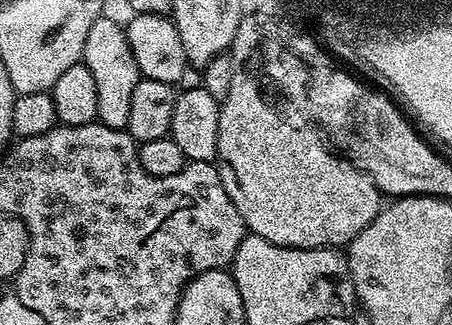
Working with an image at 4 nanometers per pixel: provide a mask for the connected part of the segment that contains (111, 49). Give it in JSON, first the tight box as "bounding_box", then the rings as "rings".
{"bounding_box":[83,17,142,128],"rings":[[[101,17],[90,25],[90,34],[86,37],[83,63],[94,76],[94,89],[98,93],[97,120],[107,127],[127,128],[130,121],[130,100],[134,94],[134,85],[142,77],[134,53],[130,53],[130,41],[123,22],[115,23],[108,17]]]}

